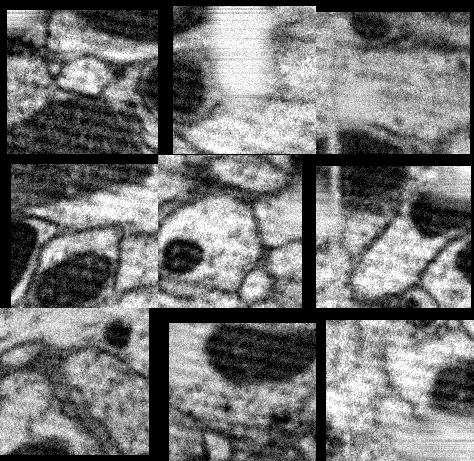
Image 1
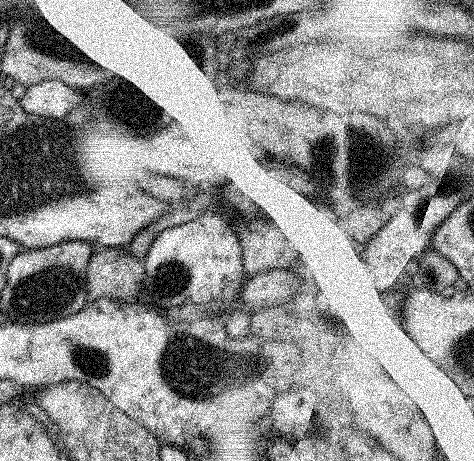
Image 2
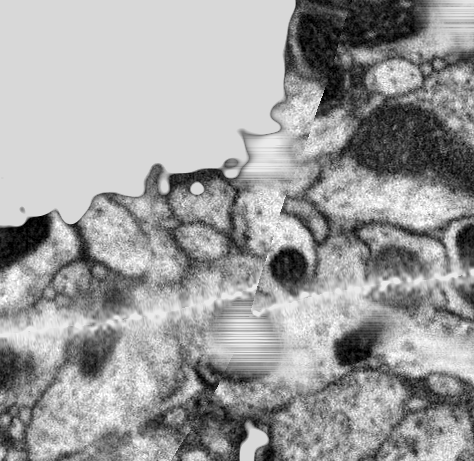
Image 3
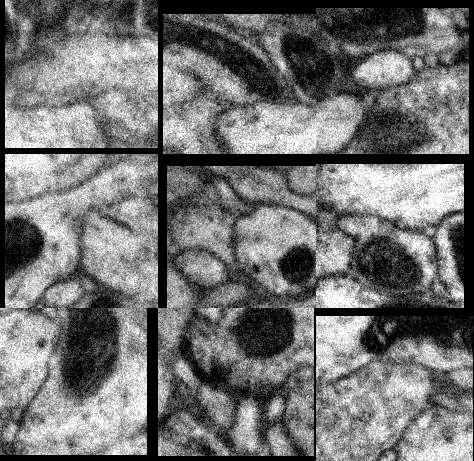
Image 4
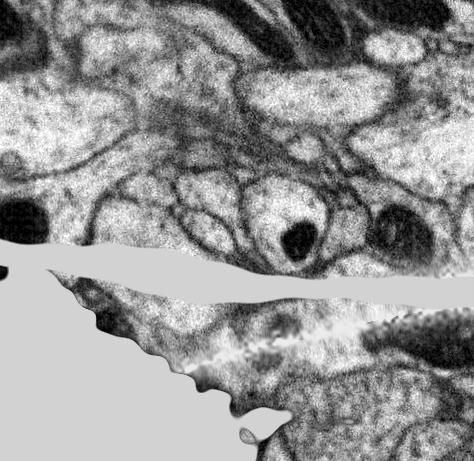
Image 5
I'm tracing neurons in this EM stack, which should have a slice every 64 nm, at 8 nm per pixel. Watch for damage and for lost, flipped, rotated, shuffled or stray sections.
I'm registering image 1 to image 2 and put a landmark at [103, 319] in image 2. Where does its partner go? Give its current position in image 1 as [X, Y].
[135, 303]

